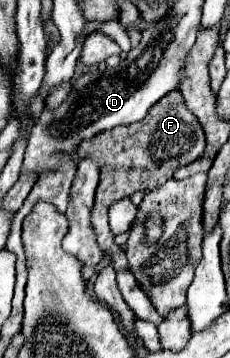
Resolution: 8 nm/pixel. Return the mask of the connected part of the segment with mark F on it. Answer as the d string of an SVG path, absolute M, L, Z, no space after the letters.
M179 91L167 93L167 97L159 99L143 121L135 125L121 125L109 131L101 131L91 139L85 139L79 145L79 157L91 157L101 167L101 177L95 193L95 205L91 211L91 225L97 233L97 243L103 251L111 253L115 271L127 271L127 257L119 245L113 243L113 233L107 223L107 209L113 201L123 197L131 197L135 191L153 189L155 185L163 185L163 181L171 179L173 171L181 165L187 165L199 158L205 150L205 135L202 126L183 103Z

